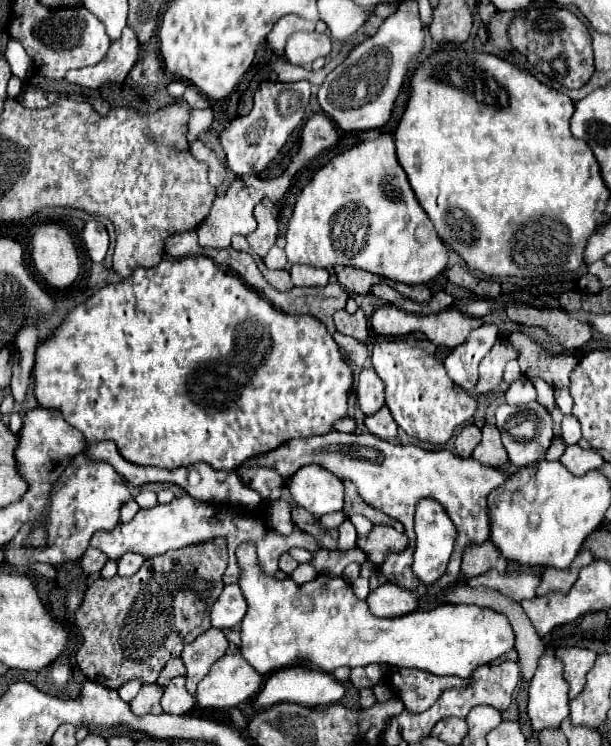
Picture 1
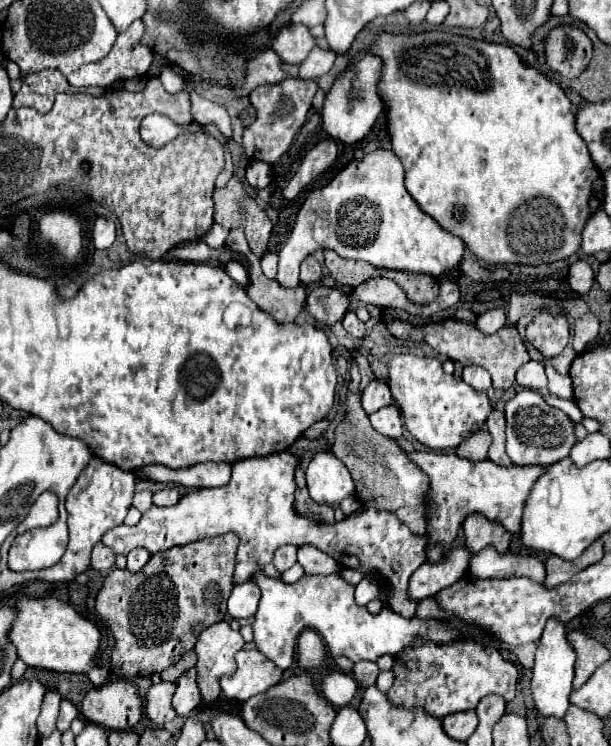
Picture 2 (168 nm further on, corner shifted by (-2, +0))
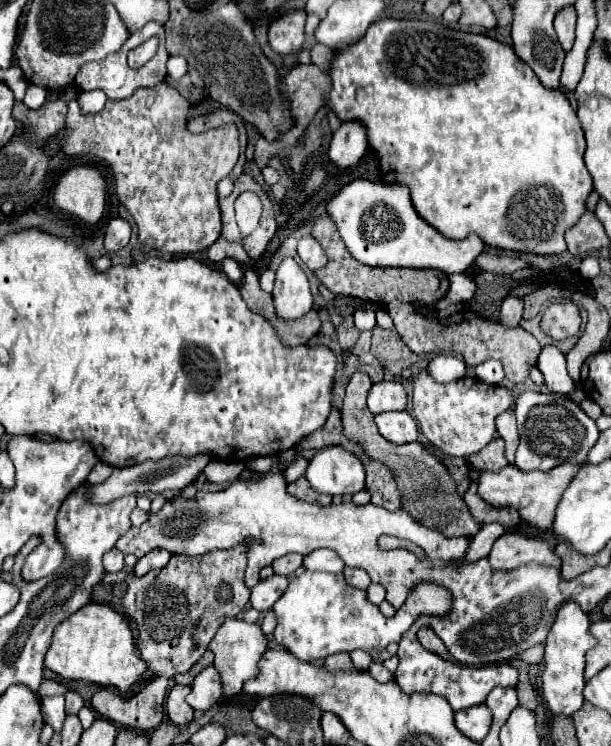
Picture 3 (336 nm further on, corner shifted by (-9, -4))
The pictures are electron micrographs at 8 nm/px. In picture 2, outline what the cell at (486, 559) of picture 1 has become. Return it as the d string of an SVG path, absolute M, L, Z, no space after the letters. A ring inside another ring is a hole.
M469 515L463 523L465 529L465 543L471 549L471 553L481 551L485 545L493 545L497 551L505 553L511 541L509 531L501 527L501 523L493 523L485 519L483 515Z

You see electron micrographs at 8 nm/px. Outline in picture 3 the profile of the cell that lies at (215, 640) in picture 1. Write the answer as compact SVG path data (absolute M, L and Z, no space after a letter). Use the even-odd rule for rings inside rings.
M226 619L220 625L218 633L214 635L214 639L210 643L210 651L214 653L214 667L220 673L224 697L232 697L232 695L240 693L242 683L256 677L256 663L258 663L260 655L266 651L266 643L268 641L262 635L260 625L256 625L256 623L246 623L242 619Z

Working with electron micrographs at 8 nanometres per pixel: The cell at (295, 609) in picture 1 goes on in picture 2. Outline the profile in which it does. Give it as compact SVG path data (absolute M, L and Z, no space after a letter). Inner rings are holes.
M257 569L253 581L261 587L259 609L253 619L253 633L257 649L267 655L279 669L289 669L297 655L297 637L303 629L315 631L329 651L329 655L345 655L353 663L357 661L377 661L377 657L389 653L397 657L415 637L431 639L435 643L455 641L457 633L453 633L441 621L421 621L421 619L405 619L399 613L383 607L381 613L371 615L367 607L359 607L353 599L353 585L341 579L339 573L333 575L303 575L297 583L283 583L279 579L271 579L263 575L263 569Z

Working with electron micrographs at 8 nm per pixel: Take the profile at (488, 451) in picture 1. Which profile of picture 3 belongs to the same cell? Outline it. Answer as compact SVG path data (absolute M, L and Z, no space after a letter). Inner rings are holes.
M508 409L508 411L504 411L502 415L496 417L496 431L506 441L506 459L512 465L514 463L514 453L516 453L516 447L518 447L514 409Z

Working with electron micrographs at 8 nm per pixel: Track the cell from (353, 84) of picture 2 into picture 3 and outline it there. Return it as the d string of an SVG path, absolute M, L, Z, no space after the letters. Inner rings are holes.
M352 119L344 121L332 135L328 157L338 167L350 167L358 163L358 159L366 153L366 149L368 149L366 127L360 121Z

